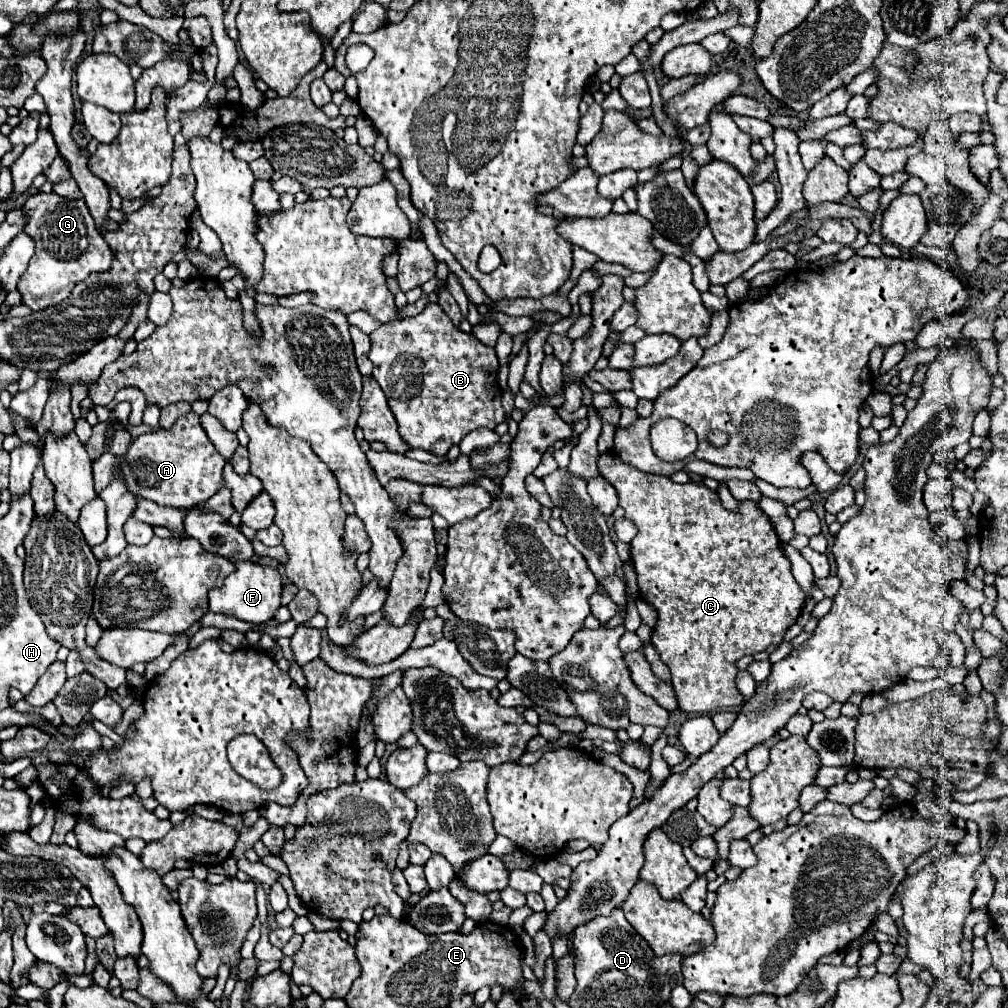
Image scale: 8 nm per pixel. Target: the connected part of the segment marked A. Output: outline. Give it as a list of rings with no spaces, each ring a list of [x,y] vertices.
[[[188,412],[174,424],[174,430],[160,428],[134,438],[124,458],[114,458],[112,454],[104,452],[92,464],[94,490],[96,494],[100,494],[114,478],[122,478],[126,482],[126,488],[134,496],[180,510],[192,508],[206,502],[222,488],[224,462],[226,460],[214,450],[214,444],[206,438],[206,432],[198,422],[198,414]]]

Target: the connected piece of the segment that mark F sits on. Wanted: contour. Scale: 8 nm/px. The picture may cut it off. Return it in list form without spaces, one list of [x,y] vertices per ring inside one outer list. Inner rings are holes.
[[[236,562],[236,572],[230,574],[220,590],[210,590],[210,610],[226,616],[234,616],[246,622],[268,622],[274,612],[280,608],[280,594],[282,594],[282,578],[280,572],[256,562]]]

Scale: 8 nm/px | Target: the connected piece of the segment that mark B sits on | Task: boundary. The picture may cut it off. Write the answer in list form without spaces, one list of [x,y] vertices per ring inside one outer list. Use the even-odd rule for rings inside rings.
[[[428,302],[426,308],[406,320],[392,320],[380,324],[372,334],[372,348],[368,358],[374,364],[374,378],[384,390],[388,398],[388,406],[398,422],[400,436],[408,442],[410,448],[422,448],[436,456],[446,456],[450,446],[460,444],[460,440],[480,428],[492,428],[504,420],[504,410],[500,404],[502,390],[496,382],[496,370],[498,370],[498,358],[492,346],[482,344],[474,334],[462,332],[456,328],[448,314],[436,304]]]

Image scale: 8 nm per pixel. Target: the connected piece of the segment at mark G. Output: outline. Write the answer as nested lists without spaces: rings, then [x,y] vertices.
[[[38,192],[28,196],[22,204],[22,212],[26,220],[24,232],[34,238],[36,252],[18,282],[18,292],[22,294],[22,302],[32,310],[44,310],[64,302],[78,282],[86,280],[94,272],[106,272],[110,268],[112,250],[96,230],[94,218],[90,216],[84,200],[62,198],[54,192]]]

